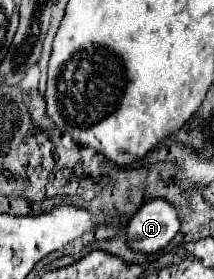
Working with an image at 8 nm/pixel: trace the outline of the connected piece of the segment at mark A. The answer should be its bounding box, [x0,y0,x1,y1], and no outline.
[127,199,177,253]

